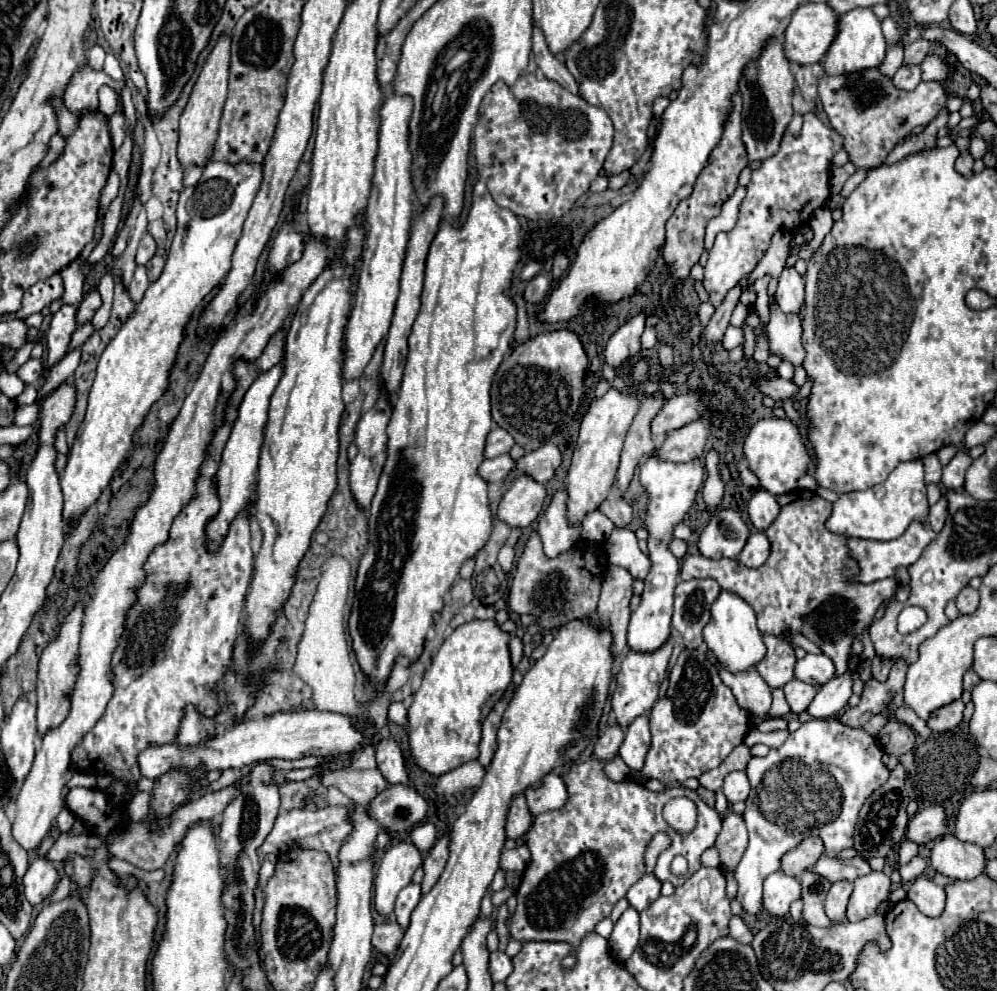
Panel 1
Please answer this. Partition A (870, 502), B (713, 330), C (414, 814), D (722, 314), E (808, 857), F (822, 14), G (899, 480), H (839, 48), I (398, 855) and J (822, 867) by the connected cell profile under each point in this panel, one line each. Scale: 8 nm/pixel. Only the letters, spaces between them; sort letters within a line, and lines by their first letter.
A G
B D
C
E
F
H
I
J

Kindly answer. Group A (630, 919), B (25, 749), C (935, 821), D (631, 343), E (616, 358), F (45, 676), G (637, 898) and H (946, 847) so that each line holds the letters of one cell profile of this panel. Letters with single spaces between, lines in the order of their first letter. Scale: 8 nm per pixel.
A
B
C
D E
F
G
H

